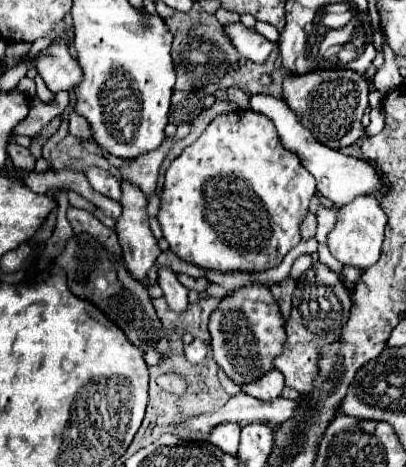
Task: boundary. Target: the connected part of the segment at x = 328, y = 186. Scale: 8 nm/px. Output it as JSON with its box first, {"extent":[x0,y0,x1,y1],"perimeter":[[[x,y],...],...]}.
{"extent":[251,95,385,209],"perimeter":[[[251,95],[251,109],[257,111],[257,113],[267,115],[275,123],[283,145],[289,151],[293,151],[295,155],[299,155],[301,163],[305,167],[309,167],[309,171],[317,179],[317,191],[333,203],[333,209],[345,207],[345,203],[351,203],[359,195],[375,195],[375,193],[383,191],[385,183],[383,183],[381,175],[375,171],[375,167],[371,163],[367,163],[365,159],[355,159],[355,157],[343,155],[343,153],[339,153],[335,149],[329,149],[329,147],[321,145],[319,141],[315,141],[311,131],[305,129],[299,123],[295,113],[283,101],[275,99],[271,95]]]}

